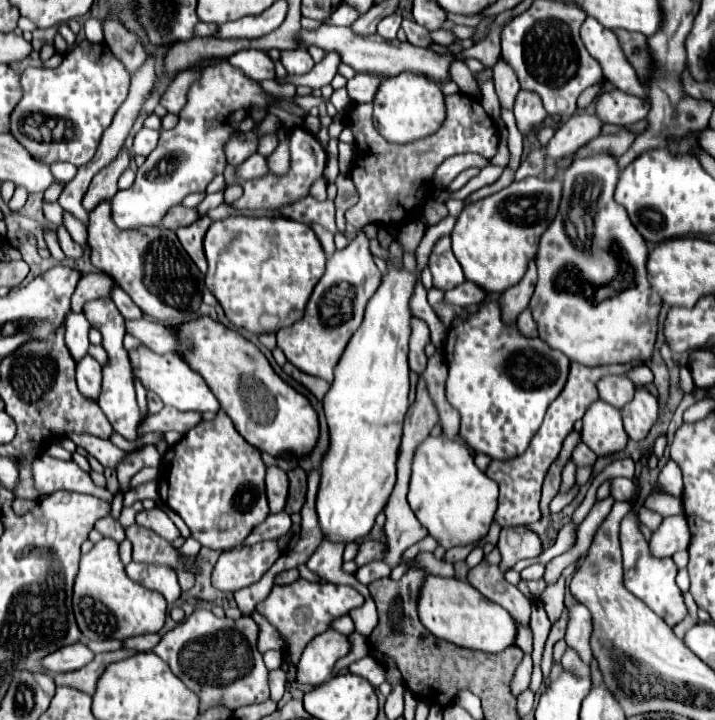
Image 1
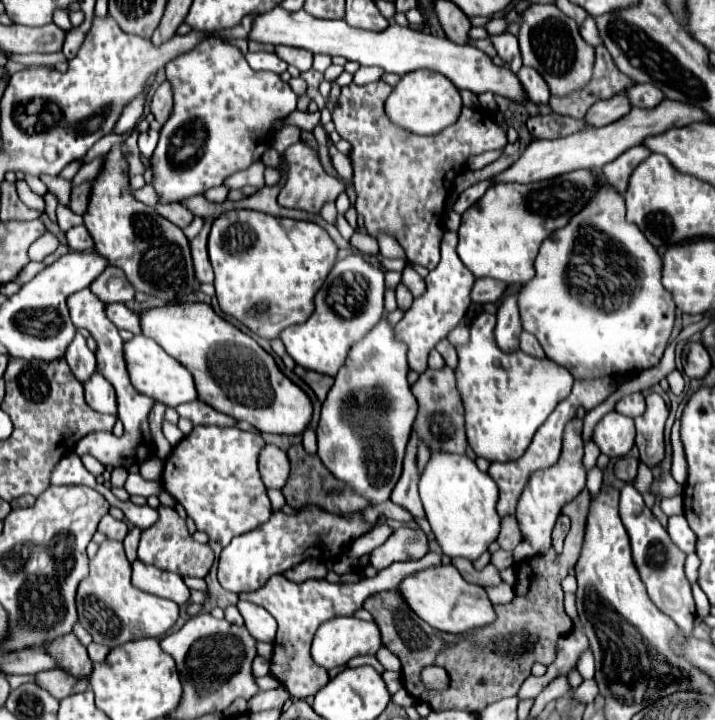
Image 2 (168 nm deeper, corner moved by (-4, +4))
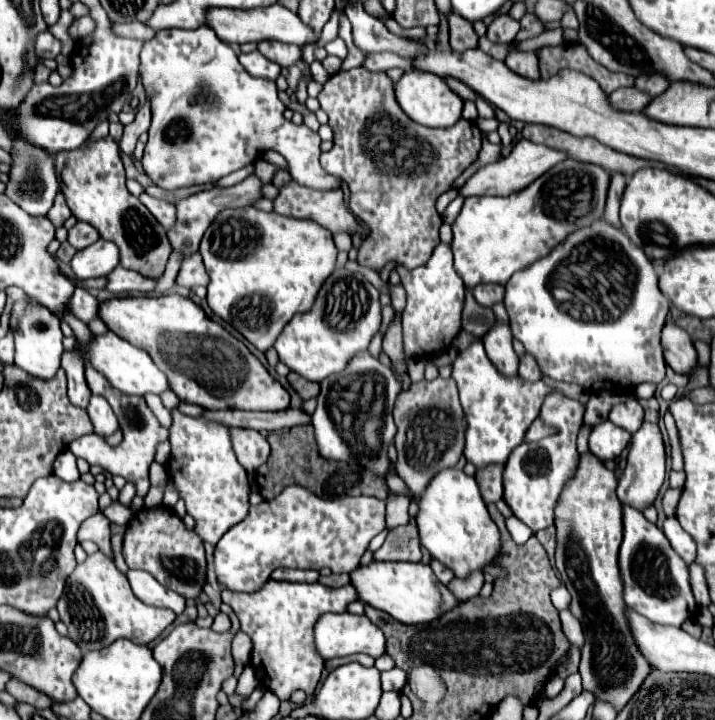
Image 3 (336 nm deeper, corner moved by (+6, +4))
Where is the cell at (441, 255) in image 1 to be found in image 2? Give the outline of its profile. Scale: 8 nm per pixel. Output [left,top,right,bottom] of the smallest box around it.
[395,230,475,372]

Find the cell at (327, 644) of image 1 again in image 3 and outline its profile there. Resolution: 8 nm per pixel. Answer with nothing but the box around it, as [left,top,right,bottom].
[315,612,385,660]

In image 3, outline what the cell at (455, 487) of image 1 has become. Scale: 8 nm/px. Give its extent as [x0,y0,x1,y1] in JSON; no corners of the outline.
[415,468,499,578]

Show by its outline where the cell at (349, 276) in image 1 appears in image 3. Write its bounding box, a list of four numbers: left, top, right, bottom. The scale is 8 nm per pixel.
[275,268,379,382]

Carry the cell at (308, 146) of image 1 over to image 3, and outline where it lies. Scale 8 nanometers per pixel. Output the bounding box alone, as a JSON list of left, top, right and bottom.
[273,180,359,232]

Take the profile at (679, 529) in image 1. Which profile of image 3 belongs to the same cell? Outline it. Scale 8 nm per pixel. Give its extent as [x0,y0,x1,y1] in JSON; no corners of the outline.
[663,518,695,564]

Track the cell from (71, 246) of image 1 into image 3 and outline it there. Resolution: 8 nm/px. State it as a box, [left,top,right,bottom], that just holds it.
[67,222,99,250]

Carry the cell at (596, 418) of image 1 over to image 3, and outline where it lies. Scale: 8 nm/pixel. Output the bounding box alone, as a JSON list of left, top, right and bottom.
[589,420,631,460]

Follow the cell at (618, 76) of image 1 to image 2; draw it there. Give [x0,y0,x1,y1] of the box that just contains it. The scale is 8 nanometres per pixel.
[579,16,601,46]

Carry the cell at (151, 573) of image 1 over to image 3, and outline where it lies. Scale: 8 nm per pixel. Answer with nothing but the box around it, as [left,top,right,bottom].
[127,570,185,614]

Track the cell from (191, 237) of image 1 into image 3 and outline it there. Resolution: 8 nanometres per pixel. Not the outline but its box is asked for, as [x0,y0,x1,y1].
[177,252,209,288]

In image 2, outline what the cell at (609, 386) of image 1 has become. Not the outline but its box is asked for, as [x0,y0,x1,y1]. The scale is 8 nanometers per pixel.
[615,394,645,418]

